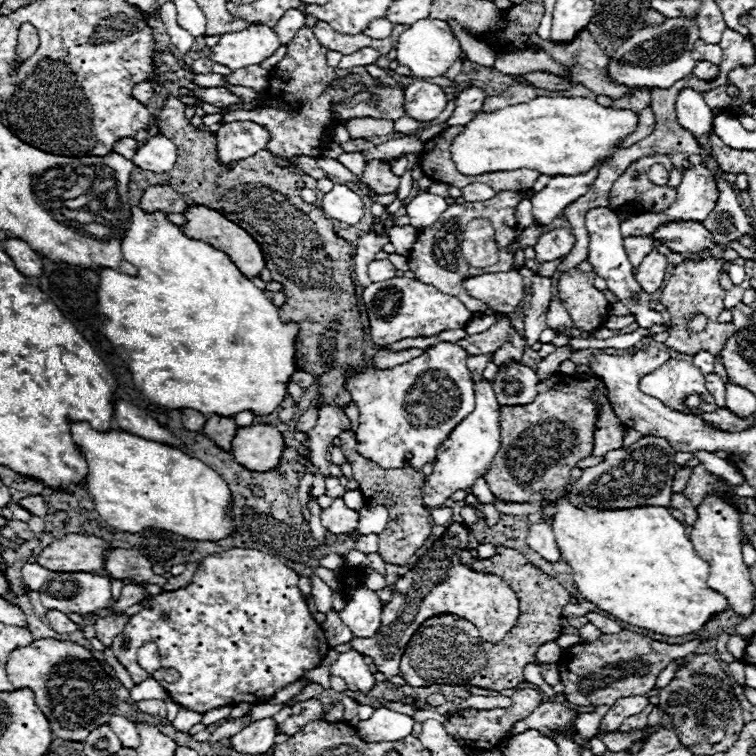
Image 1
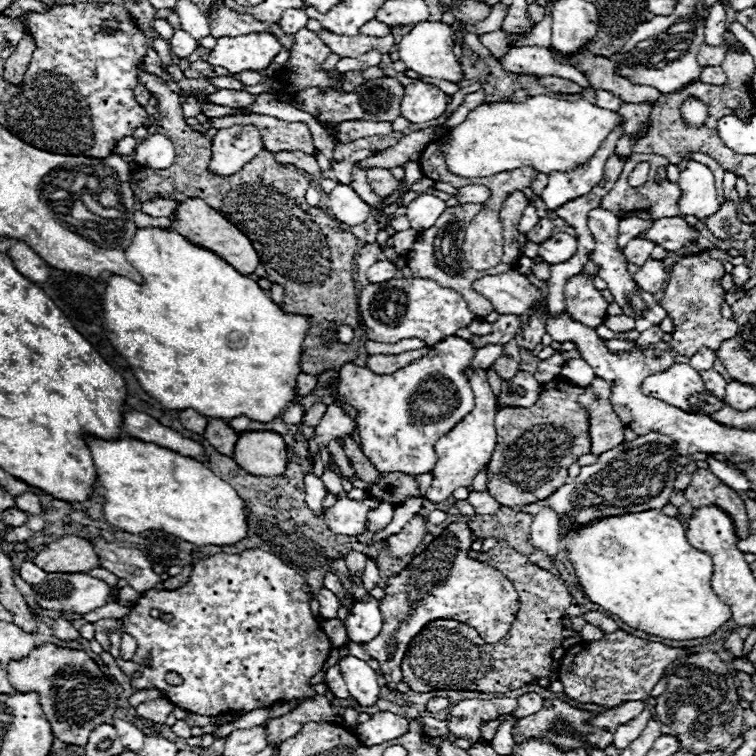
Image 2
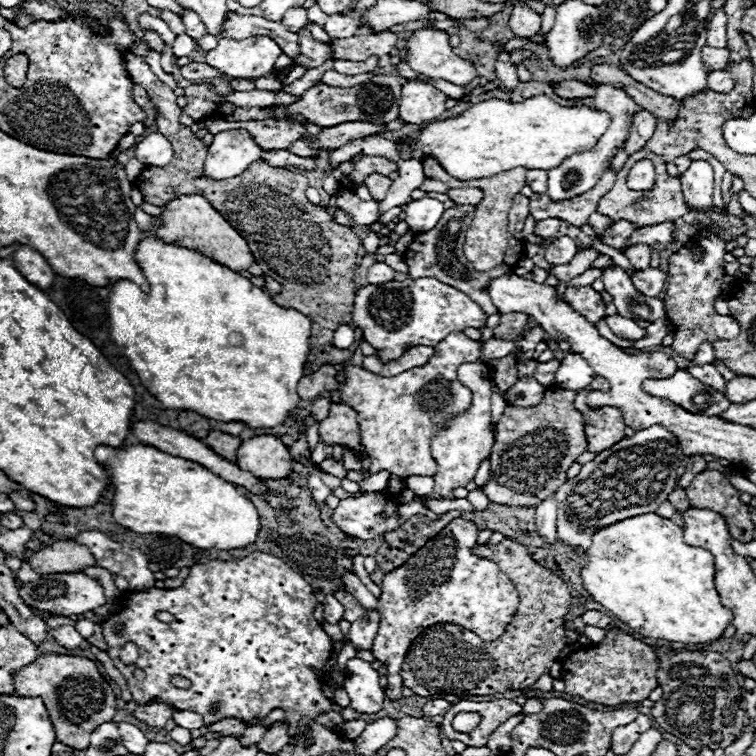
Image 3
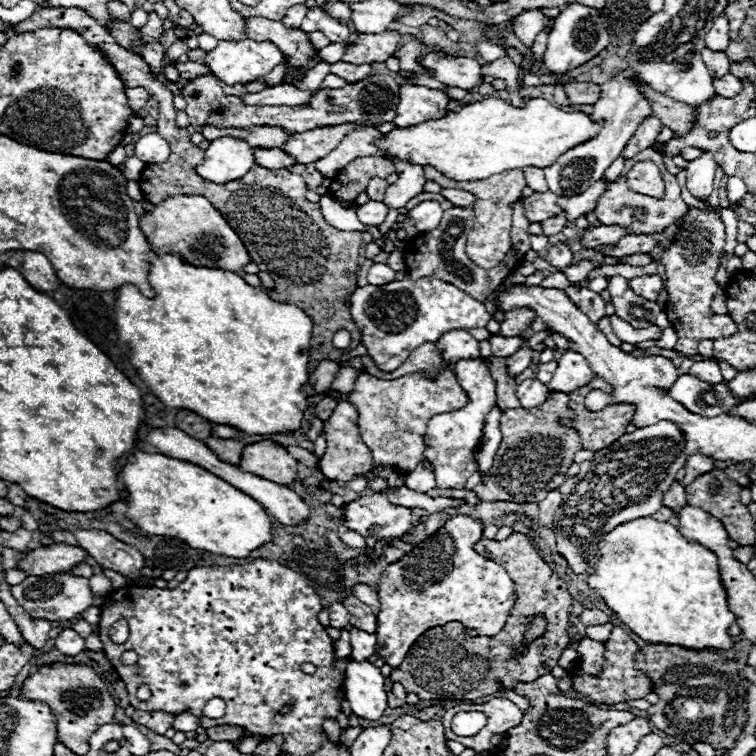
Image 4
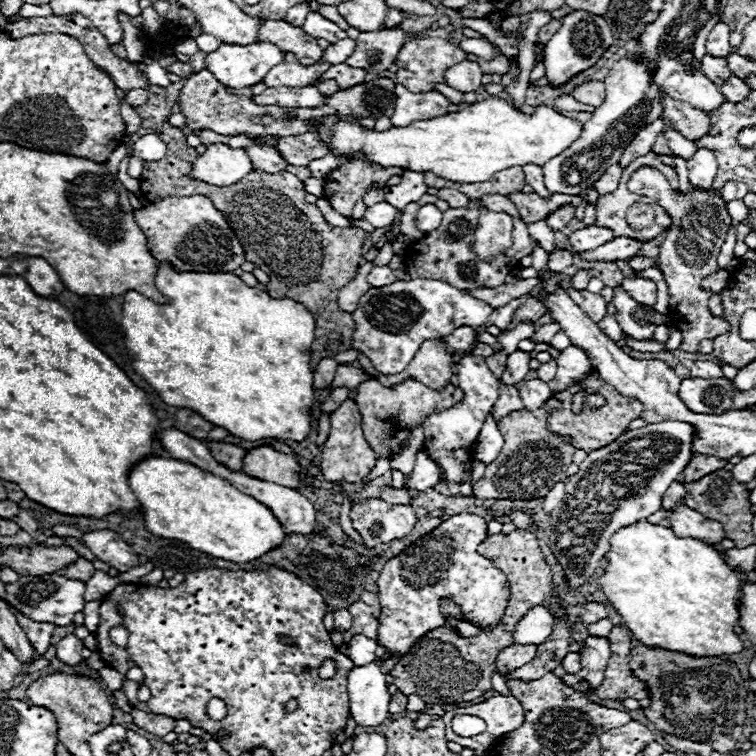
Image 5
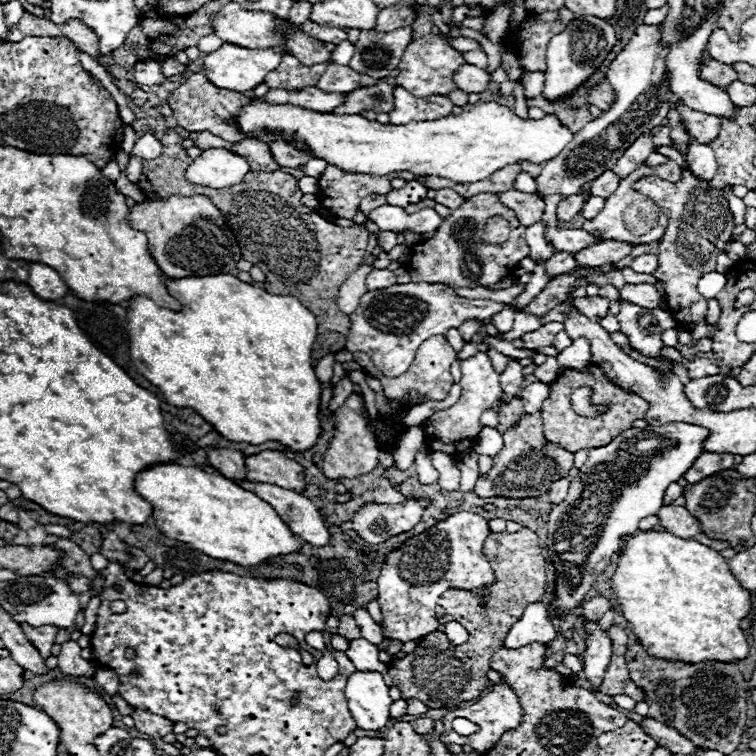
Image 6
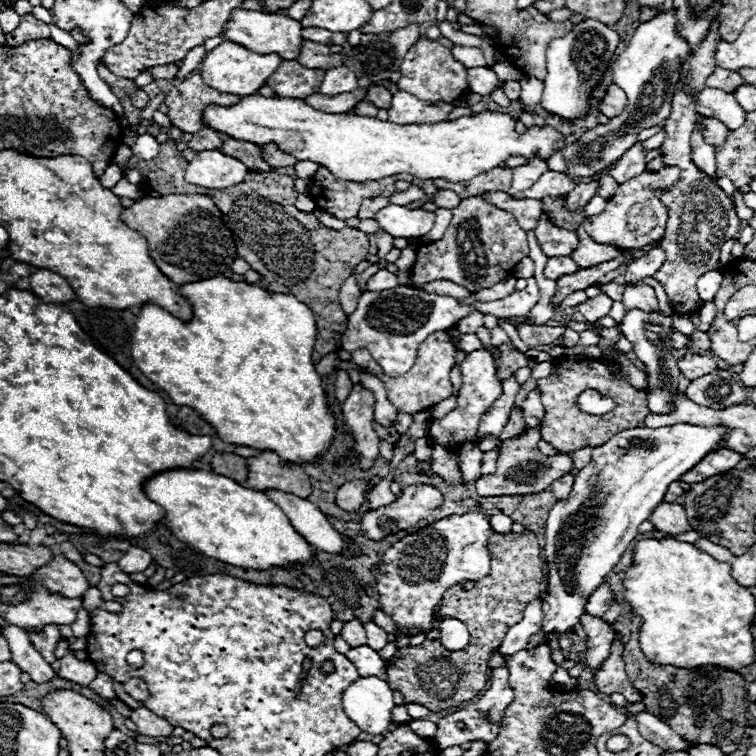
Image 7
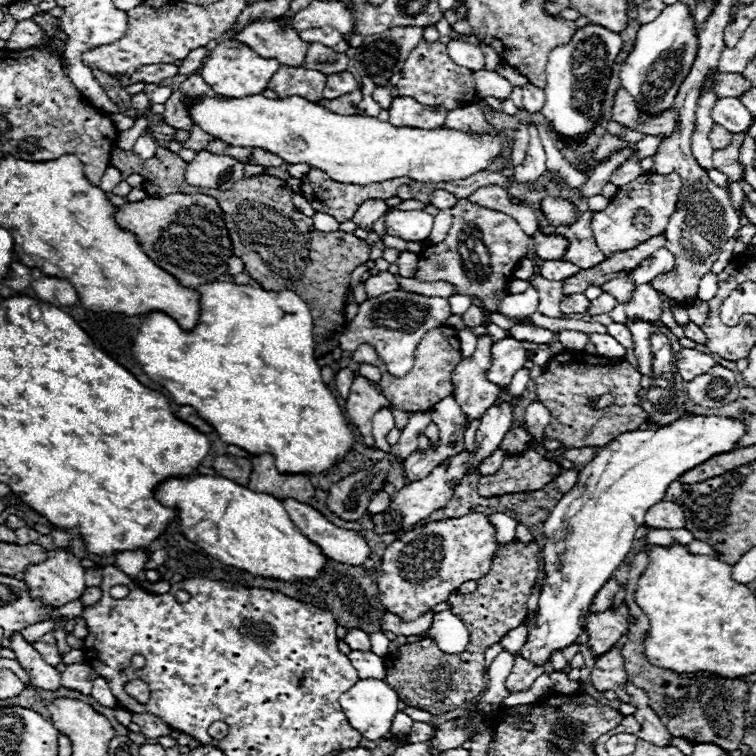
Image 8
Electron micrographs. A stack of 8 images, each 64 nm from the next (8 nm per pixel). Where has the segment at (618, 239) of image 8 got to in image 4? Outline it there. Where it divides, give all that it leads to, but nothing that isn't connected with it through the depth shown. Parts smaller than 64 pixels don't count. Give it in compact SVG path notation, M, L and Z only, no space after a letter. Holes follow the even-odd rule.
M648 148L648 150L640 152L640 154L636 154L634 158L625 161L622 176L618 178L616 184L612 184L612 186L600 196L598 206L594 208L594 212L596 212L598 220L600 220L600 224L604 224L604 226L622 226L622 228L626 228L626 234L634 234L634 236L638 236L638 234L662 232L664 228L668 228L670 224L674 224L678 218L682 218L686 210L688 210L688 204L684 204L684 200L680 198L680 186L678 186L676 176L666 170L666 166L664 166L664 162L662 162L662 156L660 156L656 150L652 150L652 148ZM642 160L652 160L652 162L656 162L656 166L660 168L660 172L662 172L662 176L664 176L664 182L666 182L666 194L664 194L664 198L662 198L662 200L656 200L654 204L636 204L636 192L632 192L632 190L626 188L626 174L630 172L635 163L642 162Z

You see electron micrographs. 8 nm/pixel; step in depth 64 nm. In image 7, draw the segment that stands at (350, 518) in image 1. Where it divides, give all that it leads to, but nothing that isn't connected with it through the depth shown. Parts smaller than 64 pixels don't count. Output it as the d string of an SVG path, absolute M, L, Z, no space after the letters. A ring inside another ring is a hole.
M434 484L406 486L402 494L390 506L368 510L362 516L362 528L372 540L382 540L398 530L412 528L420 520L428 518L444 502L442 492Z

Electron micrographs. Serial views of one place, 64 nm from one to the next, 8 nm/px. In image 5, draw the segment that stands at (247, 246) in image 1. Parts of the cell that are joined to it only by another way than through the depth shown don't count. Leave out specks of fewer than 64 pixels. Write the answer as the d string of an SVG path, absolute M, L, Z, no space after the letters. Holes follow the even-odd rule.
M168 196L160 202L150 202L140 210L134 210L134 222L148 238L150 254L158 262L170 262L176 272L236 272L244 258L242 246L234 236L232 228L224 220L224 216L214 208L214 204L206 196Z

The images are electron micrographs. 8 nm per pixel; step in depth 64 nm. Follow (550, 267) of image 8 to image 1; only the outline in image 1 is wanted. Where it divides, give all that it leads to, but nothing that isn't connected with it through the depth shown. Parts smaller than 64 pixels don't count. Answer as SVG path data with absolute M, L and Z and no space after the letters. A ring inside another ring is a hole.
M564 228L546 232L544 236L540 236L540 240L534 246L538 262L550 262L550 260L564 258L566 254L572 252L572 248L574 248L574 236Z

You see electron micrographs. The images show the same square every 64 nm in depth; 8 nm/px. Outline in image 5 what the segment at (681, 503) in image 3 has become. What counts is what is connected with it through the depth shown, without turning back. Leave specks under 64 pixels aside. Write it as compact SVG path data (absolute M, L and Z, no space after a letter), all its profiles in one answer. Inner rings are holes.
M676 482L676 484L670 484L670 488L664 492L664 500L662 500L662 508L666 510L672 510L676 508L676 504L686 496L686 490L684 490L684 484Z

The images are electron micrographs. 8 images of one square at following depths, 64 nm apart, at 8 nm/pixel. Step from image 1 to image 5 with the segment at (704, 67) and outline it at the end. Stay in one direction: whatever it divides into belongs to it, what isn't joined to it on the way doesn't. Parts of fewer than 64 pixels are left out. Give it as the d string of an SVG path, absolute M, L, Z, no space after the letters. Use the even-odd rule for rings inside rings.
M732 76L728 82L724 82L720 86L720 92L724 92L724 96L726 96L728 102L742 102L742 100L746 100L748 94L750 94L750 90L752 88L744 80L740 80L736 76Z

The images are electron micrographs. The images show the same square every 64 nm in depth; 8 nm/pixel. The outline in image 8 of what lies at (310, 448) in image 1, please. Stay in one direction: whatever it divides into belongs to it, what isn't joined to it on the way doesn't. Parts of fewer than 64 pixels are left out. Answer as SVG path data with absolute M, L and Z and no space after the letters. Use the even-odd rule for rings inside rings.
M364 376L354 378L350 396L346 400L346 412L348 418L358 426L362 442L366 446L374 446L374 436L372 436L372 418L378 410L382 408L392 408L390 402L372 386L370 380Z

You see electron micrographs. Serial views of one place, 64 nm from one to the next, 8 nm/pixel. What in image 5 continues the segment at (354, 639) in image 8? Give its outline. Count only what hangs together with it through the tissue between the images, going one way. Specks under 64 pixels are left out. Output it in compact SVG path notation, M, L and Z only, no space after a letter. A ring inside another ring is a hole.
M338 610L334 612L334 628L338 632L346 632L352 628L352 616L348 610Z

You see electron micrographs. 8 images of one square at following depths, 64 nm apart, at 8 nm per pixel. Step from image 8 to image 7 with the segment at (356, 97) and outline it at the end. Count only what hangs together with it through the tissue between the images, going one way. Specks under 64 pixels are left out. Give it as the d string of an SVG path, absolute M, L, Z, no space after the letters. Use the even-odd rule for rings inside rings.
M361 88L354 92L348 92L348 94L338 94L336 96L324 96L324 94L318 92L318 94L314 94L314 96L308 96L306 102L308 102L312 108L324 110L324 112L346 114L362 100L365 92L366 90Z

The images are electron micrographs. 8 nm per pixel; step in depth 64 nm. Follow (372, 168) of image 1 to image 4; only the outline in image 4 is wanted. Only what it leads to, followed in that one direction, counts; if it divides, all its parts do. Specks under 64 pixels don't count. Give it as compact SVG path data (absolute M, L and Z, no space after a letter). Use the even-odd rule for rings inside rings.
M370 180L368 182L368 188L366 188L366 194L370 200L378 200L382 202L384 200L384 190L388 188L386 180Z

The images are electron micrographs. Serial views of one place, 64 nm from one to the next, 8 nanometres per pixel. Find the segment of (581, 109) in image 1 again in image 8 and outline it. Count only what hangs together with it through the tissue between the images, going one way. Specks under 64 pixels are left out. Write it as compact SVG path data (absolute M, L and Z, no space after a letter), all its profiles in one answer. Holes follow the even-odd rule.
M250 94L242 98L198 98L190 108L188 114L192 122L210 134L216 140L222 140L232 146L250 146L250 148L266 148L268 152L280 156L286 164L308 164L326 172L332 180L340 184L372 184L390 178L410 176L416 182L450 182L450 180L464 180L480 170L484 170L490 160L494 160L502 148L506 146L506 138L498 134L496 138L490 136L476 136L464 134L458 130L420 130L420 128L396 128L390 122L382 122L370 116L340 116L330 112L328 108L310 102L302 96L292 96L284 100L268 100L262 94Z

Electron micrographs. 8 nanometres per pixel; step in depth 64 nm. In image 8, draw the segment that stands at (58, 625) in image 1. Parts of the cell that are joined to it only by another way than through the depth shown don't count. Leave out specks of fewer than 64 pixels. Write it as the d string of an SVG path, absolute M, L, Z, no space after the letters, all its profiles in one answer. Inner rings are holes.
M68 664L62 672L62 686L68 690L78 690L84 696L90 696L94 678L96 672L88 664Z

